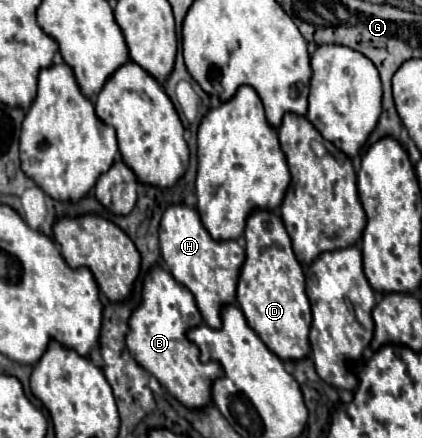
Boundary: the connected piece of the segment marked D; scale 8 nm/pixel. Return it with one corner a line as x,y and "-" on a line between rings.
256,209
246,219
246,261
240,269
236,301
242,309
248,325
258,337
284,361
302,359
310,353
308,331
310,331
310,301
304,291
304,271
298,263
290,237
284,229
282,219
270,209

